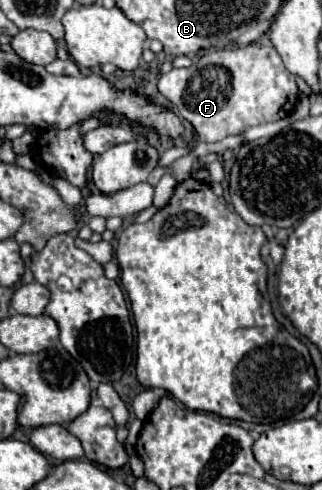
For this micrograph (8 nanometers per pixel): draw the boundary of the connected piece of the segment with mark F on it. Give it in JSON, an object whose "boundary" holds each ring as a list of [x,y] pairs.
{"boundary":[[[262,44],[206,52],[190,68],[172,68],[162,74],[158,92],[180,110],[180,116],[194,126],[198,138],[204,142],[218,142],[250,126],[282,120],[298,100],[294,74],[286,70],[272,46]]]}

